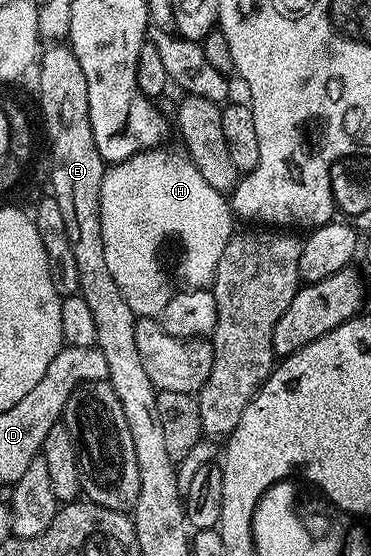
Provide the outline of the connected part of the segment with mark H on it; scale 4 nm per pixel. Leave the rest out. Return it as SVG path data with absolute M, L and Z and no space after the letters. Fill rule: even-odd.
M154 147L137 153L131 159L110 164L103 175L101 188L101 230L103 231L103 255L107 259L107 268L115 278L119 292L131 307L133 316L160 318L163 307L172 299L168 292L164 274L161 274L160 264L156 260L156 244L166 234L182 236L185 249L188 250L186 258L194 263L197 269L193 273L196 281L215 279L215 271L219 267L219 259L223 256L223 247L227 247L230 237L235 232L235 214L230 202L222 193L215 191L203 180L203 175L189 162L184 152L172 153L166 147Z

